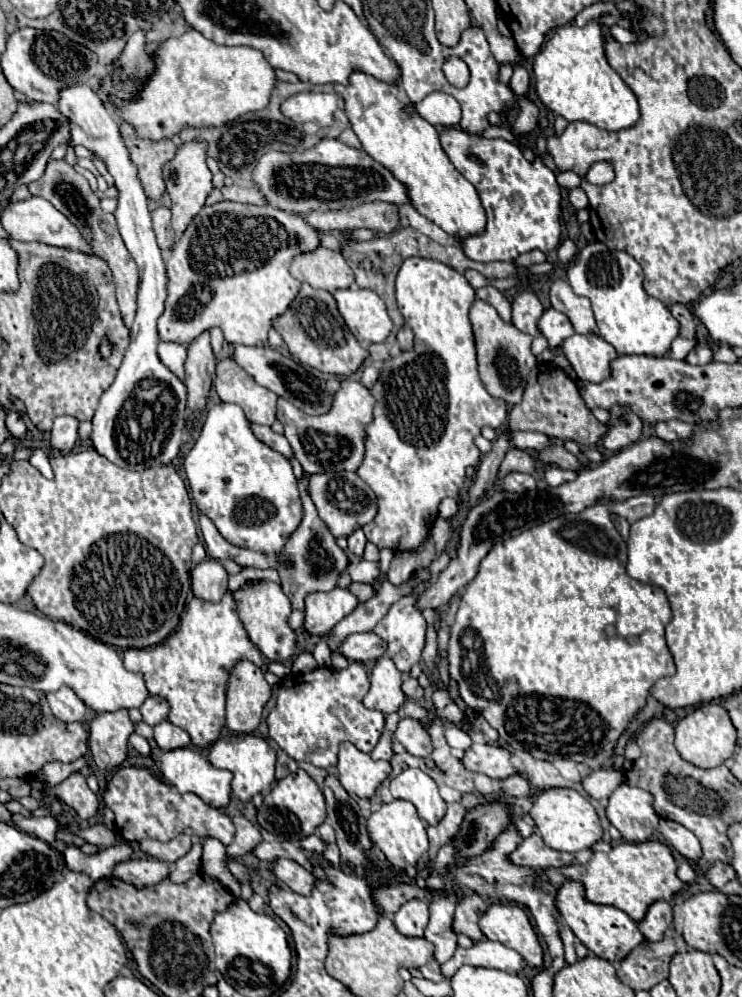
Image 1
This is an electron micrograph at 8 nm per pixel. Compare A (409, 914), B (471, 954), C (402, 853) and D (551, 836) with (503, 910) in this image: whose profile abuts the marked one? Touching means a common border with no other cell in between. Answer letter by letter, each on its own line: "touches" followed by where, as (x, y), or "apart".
A: apart
B: touches (508, 947)
C: apart
D: apart

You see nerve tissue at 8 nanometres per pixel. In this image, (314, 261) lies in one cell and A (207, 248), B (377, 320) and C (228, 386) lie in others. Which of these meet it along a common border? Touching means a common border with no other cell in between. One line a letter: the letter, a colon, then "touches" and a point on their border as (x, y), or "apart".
A: touches (291, 261)
B: touches (344, 287)
C: apart

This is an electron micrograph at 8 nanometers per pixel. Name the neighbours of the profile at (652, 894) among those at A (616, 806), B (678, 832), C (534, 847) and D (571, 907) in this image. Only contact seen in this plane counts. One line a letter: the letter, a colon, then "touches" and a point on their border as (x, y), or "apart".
A: touches (637, 842)
B: touches (669, 845)
C: touches (551, 866)
D: touches (598, 903)

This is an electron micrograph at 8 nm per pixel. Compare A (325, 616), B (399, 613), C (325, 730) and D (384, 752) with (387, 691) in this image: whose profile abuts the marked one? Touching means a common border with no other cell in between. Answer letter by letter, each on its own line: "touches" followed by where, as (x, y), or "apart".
A: apart
B: touches (394, 663)
C: touches (366, 694)
D: apart

